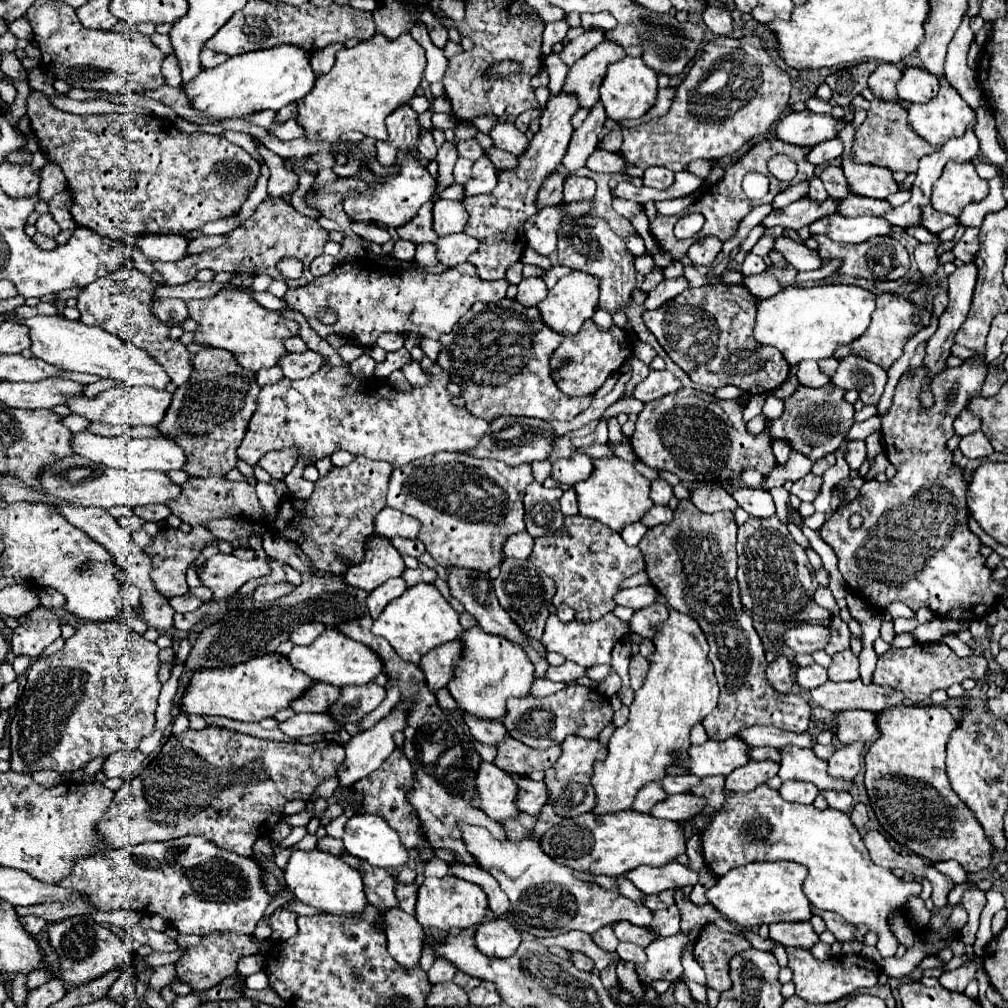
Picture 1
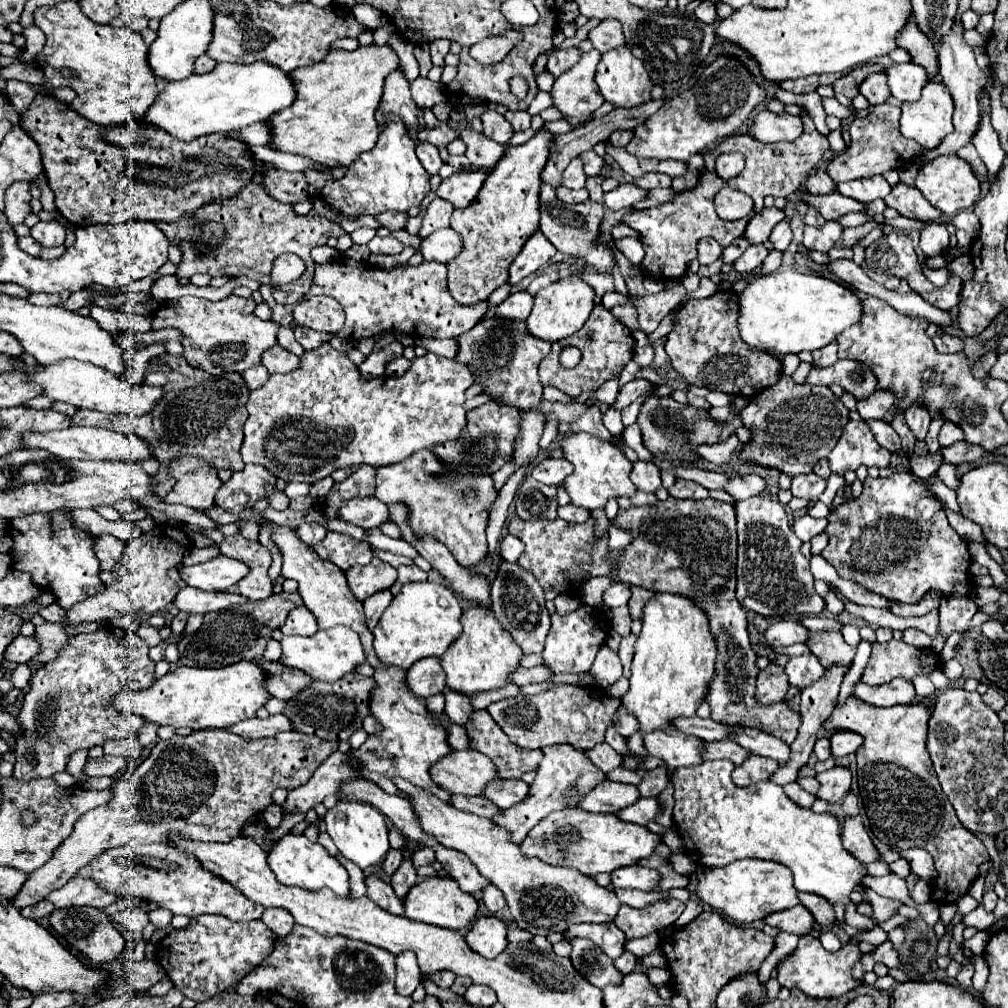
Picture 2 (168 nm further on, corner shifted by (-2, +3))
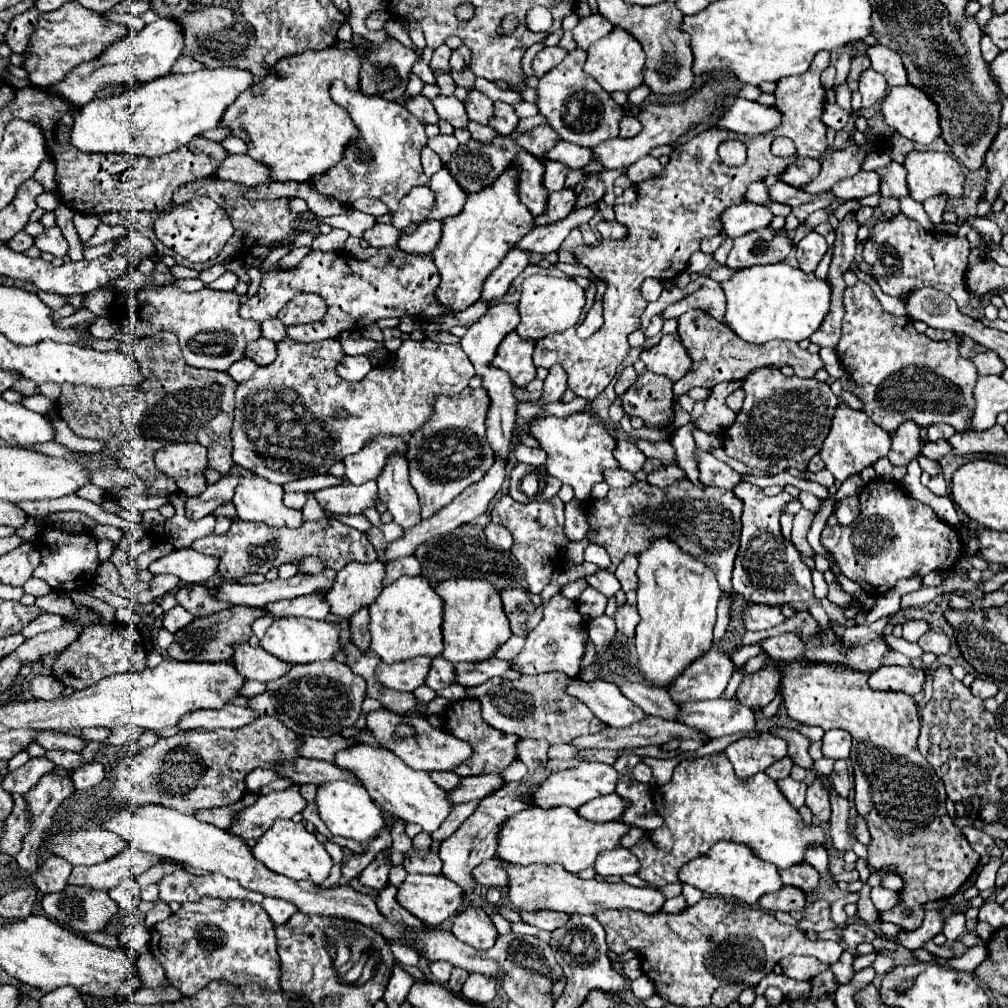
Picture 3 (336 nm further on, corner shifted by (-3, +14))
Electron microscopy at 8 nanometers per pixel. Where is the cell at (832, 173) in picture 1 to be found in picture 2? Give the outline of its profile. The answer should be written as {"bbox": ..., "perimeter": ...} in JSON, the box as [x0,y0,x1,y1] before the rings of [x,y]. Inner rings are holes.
{"bbox":[805,172,835,194],"perimeter":[[[815,172],[813,176],[805,178],[805,190],[809,194],[829,194],[835,190],[833,180],[825,172]]]}

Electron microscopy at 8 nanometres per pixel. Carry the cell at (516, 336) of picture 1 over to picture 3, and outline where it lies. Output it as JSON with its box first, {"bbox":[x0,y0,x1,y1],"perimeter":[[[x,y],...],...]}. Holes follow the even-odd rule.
{"bbox":[492,331,536,387],"perimeter":[[[510,331],[492,361],[492,367],[506,371],[516,387],[526,387],[536,377],[536,367],[532,363],[536,341],[522,339],[516,331]]]}

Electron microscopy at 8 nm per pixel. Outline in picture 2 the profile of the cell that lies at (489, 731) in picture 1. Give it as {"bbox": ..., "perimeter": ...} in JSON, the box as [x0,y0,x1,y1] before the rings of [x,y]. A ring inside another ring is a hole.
{"bbox":[443,690,473,726],"perimeter":[[[445,690],[443,694],[445,694],[445,714],[451,718],[451,722],[465,726],[469,716],[473,714],[469,696],[461,696],[461,692],[449,692],[449,690]]]}

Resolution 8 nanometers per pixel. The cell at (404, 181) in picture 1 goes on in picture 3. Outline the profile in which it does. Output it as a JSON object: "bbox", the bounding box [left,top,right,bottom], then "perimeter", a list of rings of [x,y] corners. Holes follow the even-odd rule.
{"bbox":[314,81,430,211],"perimeter":[[[334,81],[330,95],[342,101],[342,107],[350,113],[360,129],[360,139],[350,143],[342,167],[332,167],[326,171],[326,179],[334,187],[324,187],[324,173],[314,177],[314,185],[320,193],[338,199],[342,205],[352,205],[360,197],[376,197],[388,205],[390,211],[398,209],[400,199],[416,185],[428,185],[430,177],[422,169],[420,149],[426,145],[428,137],[424,125],[402,105],[386,101],[384,97],[366,97],[346,89],[342,81]]]}

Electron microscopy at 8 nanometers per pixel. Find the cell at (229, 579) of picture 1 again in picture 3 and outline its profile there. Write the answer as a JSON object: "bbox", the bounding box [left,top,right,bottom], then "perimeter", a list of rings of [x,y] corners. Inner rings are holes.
{"bbox":[148,549,220,583],"perimeter":[[[176,549],[174,553],[154,561],[148,569],[156,573],[172,573],[182,583],[206,583],[218,573],[220,559],[198,553],[194,549]]]}

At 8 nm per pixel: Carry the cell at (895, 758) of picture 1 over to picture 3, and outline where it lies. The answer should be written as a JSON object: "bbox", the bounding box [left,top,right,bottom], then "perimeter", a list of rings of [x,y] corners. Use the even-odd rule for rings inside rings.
{"bbox":[780,661,980,931],"perimeter":[[[798,661],[798,665],[784,665],[782,671],[784,679],[780,683],[780,695],[784,699],[790,719],[804,725],[818,725],[824,731],[830,731],[832,727],[846,729],[852,735],[856,809],[858,813],[862,813],[872,835],[872,845],[868,847],[868,863],[874,869],[894,865],[898,869],[898,875],[904,879],[900,903],[892,911],[880,913],[880,919],[896,923],[906,931],[918,929],[922,925],[922,915],[914,913],[920,913],[926,901],[940,901],[954,895],[974,873],[976,865],[980,863],[980,855],[970,847],[968,839],[948,817],[942,779],[934,773],[932,765],[918,751],[916,741],[920,735],[920,717],[914,697],[906,693],[874,691],[868,685],[868,673],[854,673],[850,669],[842,669],[842,665],[806,665],[806,661]],[[906,909],[910,911],[910,915],[904,913]]]}

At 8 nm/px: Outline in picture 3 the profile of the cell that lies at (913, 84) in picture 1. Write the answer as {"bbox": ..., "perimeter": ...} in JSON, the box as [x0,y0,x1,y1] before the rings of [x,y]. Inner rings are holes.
{"bbox":[868,45,908,87],"perimeter":[[[874,45],[868,49],[868,57],[872,61],[872,69],[876,69],[878,73],[882,73],[888,81],[888,87],[896,87],[896,85],[906,85],[908,83],[908,75],[906,75],[906,67],[900,59],[898,53],[890,51],[884,45]]]}

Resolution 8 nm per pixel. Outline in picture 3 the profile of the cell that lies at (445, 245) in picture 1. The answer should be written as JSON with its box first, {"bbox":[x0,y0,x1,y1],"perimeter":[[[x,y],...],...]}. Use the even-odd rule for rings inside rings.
{"bbox":[398,219,442,253],"perimeter":[[[436,219],[424,221],[416,227],[412,235],[402,235],[402,241],[398,241],[398,247],[406,253],[432,253],[442,237],[442,223]]]}

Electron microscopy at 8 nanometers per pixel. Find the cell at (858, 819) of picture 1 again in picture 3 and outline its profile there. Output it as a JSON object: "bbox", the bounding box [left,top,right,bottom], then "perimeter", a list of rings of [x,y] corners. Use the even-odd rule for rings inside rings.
{"bbox":[830,761,852,797],"perimeter":[[[836,761],[834,763],[834,771],[830,773],[832,781],[834,781],[834,789],[840,793],[840,797],[848,797],[852,791],[852,779],[848,773],[848,763],[846,761]]]}

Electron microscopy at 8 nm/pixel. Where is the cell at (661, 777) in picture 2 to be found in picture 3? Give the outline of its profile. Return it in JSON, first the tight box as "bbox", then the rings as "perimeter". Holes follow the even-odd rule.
{"bbox":[634,763,652,783],"perimeter":[[[638,763],[634,767],[634,779],[640,781],[640,783],[650,783],[650,779],[652,779],[652,767],[646,765],[646,763]]]}

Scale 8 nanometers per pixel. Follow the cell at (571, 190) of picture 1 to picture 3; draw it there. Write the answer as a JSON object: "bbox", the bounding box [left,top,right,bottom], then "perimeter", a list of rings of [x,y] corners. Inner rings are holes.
{"bbox":[534,187,576,225],"perimeter":[[[564,187],[560,191],[550,193],[546,217],[538,217],[534,223],[536,225],[544,225],[544,223],[552,223],[552,221],[564,219],[572,211],[574,203],[576,203],[576,189],[574,187]]]}

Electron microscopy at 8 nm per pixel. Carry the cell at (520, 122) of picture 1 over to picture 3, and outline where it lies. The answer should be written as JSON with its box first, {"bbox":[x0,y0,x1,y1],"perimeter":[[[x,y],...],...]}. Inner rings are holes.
{"bbox":[490,101,518,135],"perimeter":[[[496,101],[494,103],[494,117],[490,119],[490,127],[494,127],[500,135],[510,135],[518,125],[518,115],[512,105]]]}

